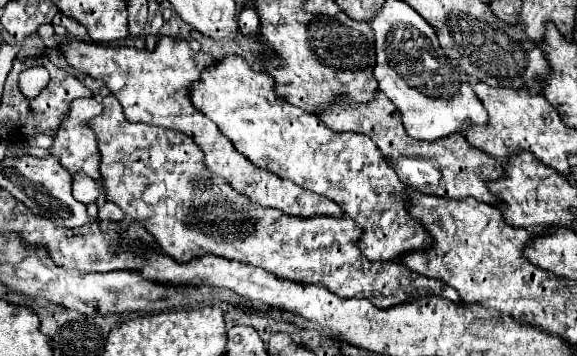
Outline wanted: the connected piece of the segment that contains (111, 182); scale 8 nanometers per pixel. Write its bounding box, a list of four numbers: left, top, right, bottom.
[87,95,461,309]

